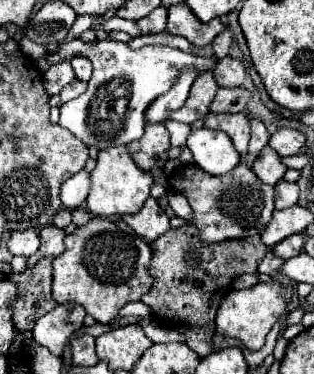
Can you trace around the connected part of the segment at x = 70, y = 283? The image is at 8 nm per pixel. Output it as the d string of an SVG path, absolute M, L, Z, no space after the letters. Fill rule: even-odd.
M93 217L87 225L77 227L71 235L65 237L65 251L61 257L53 259L53 299L57 303L77 303L87 315L91 315L99 323L109 323L117 317L119 309L131 301L139 301L153 285L153 277L149 277L149 261L151 247L137 235L121 231L113 221Z

